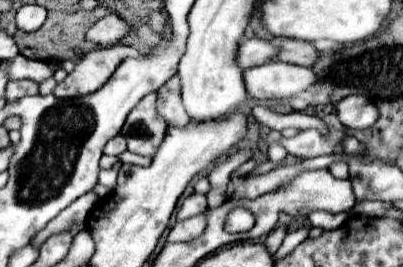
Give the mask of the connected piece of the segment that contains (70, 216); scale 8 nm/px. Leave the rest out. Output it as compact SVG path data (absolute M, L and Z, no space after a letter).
M92 189L92 191L88 191L86 195L82 195L82 197L78 197L70 207L66 207L66 211L62 211L62 215L58 215L58 217L54 217L54 223L50 223L50 227L46 227L46 231L40 231L34 239L32 239L32 243L34 245L42 245L50 235L54 235L54 233L58 233L58 231L66 231L66 227L70 227L72 223L76 223L76 221L86 221L88 219L88 215L90 215L90 211L94 209L94 205L98 203L98 193Z

